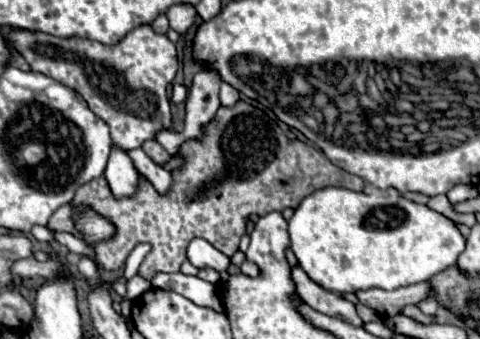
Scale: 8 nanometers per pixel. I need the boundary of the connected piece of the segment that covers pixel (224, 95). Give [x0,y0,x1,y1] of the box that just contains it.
[219,82,240,107]

